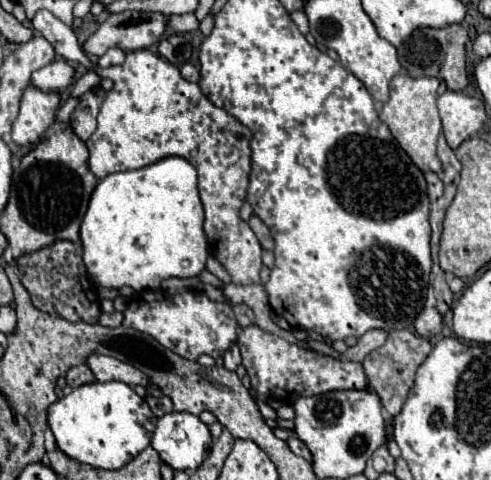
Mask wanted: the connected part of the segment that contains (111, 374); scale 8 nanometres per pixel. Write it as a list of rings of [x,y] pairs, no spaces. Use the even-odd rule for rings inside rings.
[[[90,355],[86,363],[92,369],[92,373],[96,375],[96,379],[102,383],[104,381],[122,381],[130,387],[136,387],[136,385],[148,387],[152,383],[150,377],[146,377],[140,369],[134,369],[130,363],[118,361],[108,355]]]

